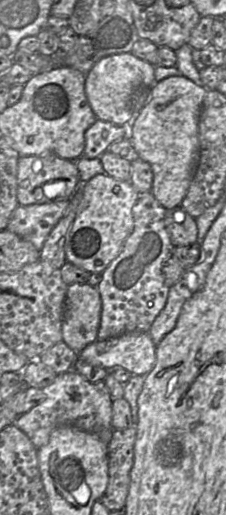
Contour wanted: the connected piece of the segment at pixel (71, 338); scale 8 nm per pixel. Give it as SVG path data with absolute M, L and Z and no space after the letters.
M87 283L68 285L62 322L63 341L75 352L81 352L98 338L101 297L97 287Z

